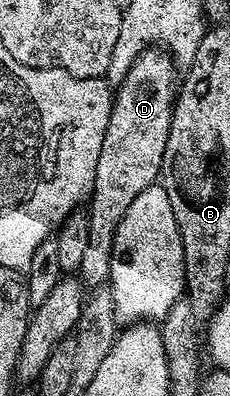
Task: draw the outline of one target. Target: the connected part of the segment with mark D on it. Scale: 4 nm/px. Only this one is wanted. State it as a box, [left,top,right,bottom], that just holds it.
[77,48,175,288]

